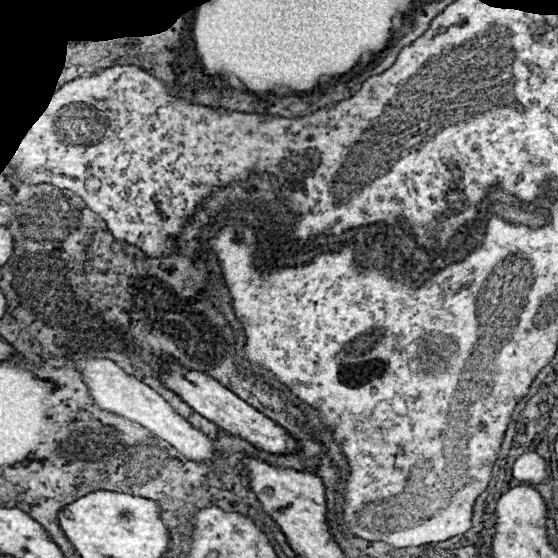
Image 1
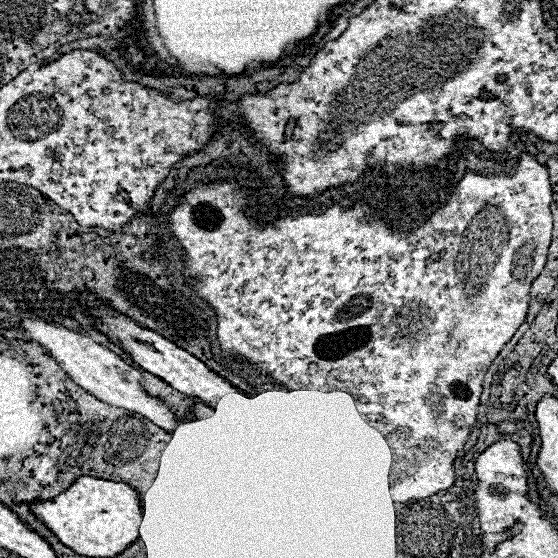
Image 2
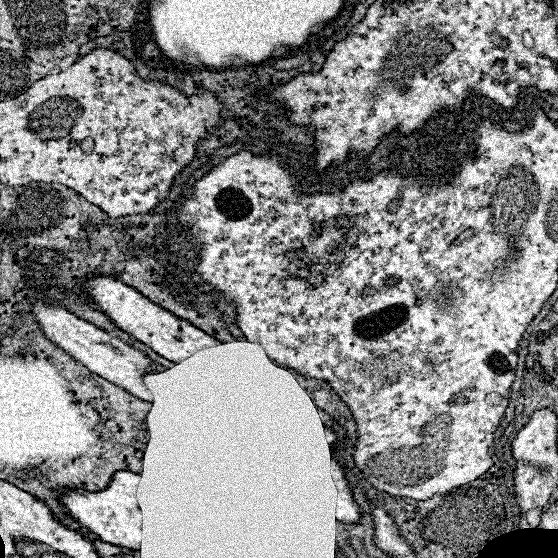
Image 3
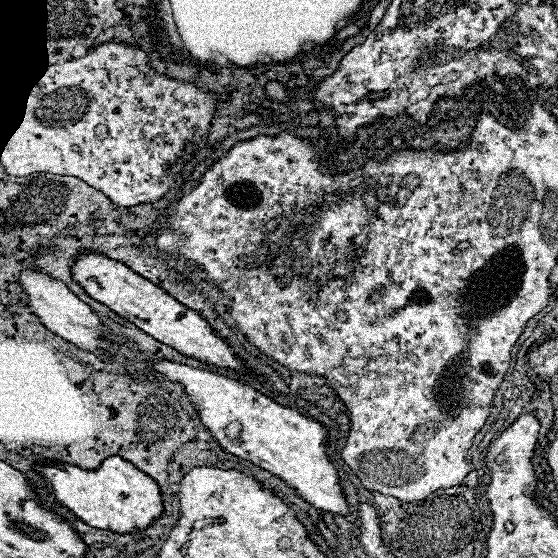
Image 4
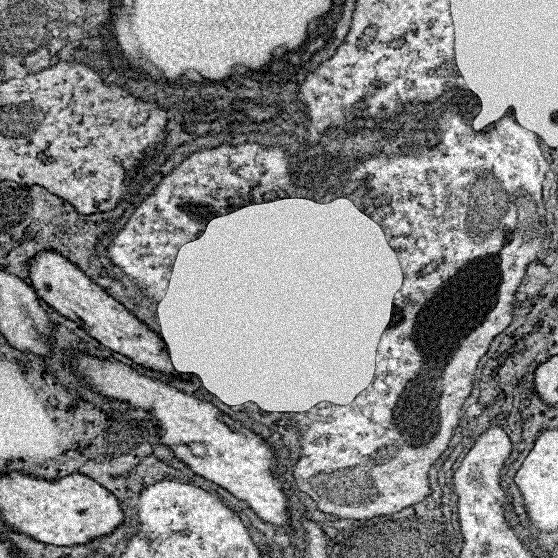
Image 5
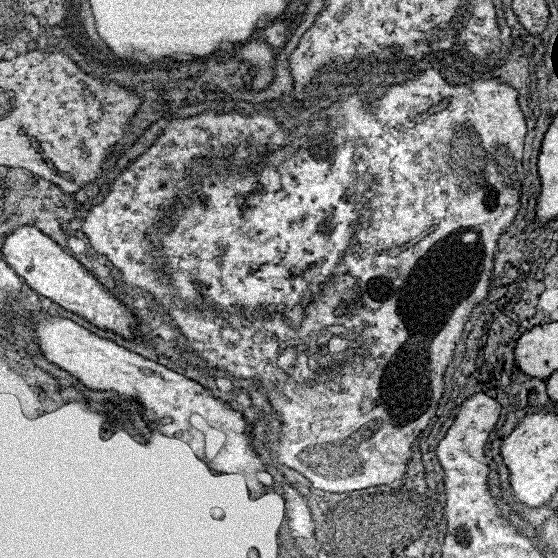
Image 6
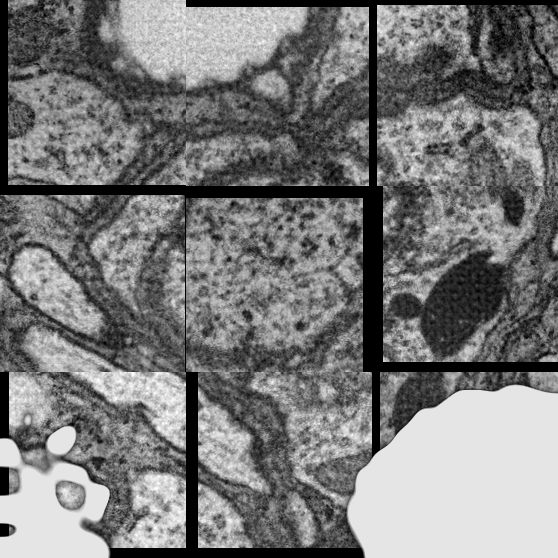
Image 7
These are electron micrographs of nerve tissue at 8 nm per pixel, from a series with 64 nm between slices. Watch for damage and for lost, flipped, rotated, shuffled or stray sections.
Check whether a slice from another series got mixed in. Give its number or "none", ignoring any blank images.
none

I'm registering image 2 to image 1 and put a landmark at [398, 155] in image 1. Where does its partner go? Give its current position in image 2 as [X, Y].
[367, 121]

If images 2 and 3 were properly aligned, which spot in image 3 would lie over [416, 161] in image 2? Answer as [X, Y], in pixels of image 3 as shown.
[433, 140]

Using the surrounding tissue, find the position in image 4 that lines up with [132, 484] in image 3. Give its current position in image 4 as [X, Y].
[125, 471]

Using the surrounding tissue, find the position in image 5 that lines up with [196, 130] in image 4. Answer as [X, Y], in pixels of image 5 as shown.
[158, 144]

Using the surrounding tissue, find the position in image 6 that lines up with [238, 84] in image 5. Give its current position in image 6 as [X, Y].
[218, 61]

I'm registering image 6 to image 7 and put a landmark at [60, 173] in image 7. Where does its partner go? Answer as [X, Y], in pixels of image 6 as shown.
[34, 157]

